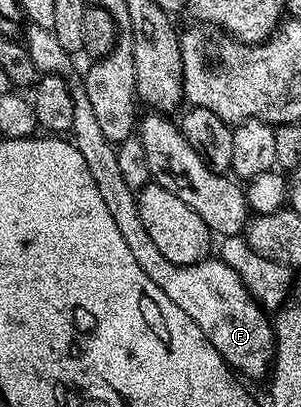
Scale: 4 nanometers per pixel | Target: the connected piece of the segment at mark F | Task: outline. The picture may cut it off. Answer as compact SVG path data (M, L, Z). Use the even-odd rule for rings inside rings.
M28 25L26 30L25 45L29 56L33 56L33 64L39 69L40 75L57 74L67 81L69 96L73 96L73 124L69 131L70 137L81 156L85 156L85 164L89 164L93 181L97 183L97 189L105 199L105 208L109 208L138 266L143 269L145 276L149 276L149 280L153 280L153 284L161 288L161 292L165 292L165 296L169 296L169 300L173 300L173 304L177 304L177 308L181 308L181 312L185 312L185 316L189 316L189 320L193 320L193 324L197 324L197 328L201 328L201 332L205 332L209 344L217 348L219 355L227 361L232 370L244 379L266 379L275 360L275 332L268 311L250 294L241 276L218 257L208 256L197 264L182 266L173 264L173 260L165 260L165 256L161 256L157 244L153 244L149 232L145 232L145 224L141 224L136 191L131 190L129 184L125 184L125 179L121 177L117 164L116 143L105 140L104 134L101 133L101 127L98 126L93 108L89 104L89 96L85 96L83 74L75 71L75 66L71 63L72 55L68 54L65 48L61 48L53 30L33 25Z

